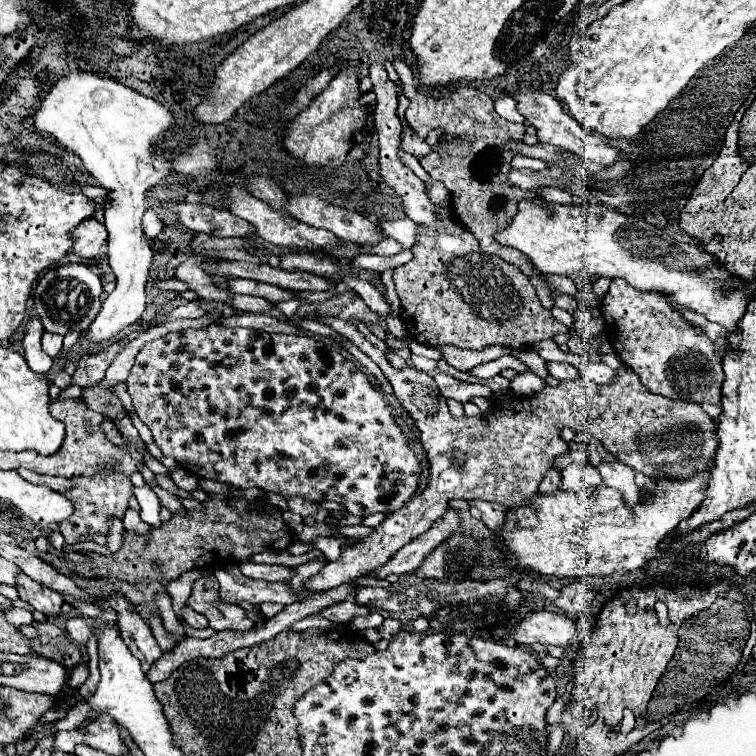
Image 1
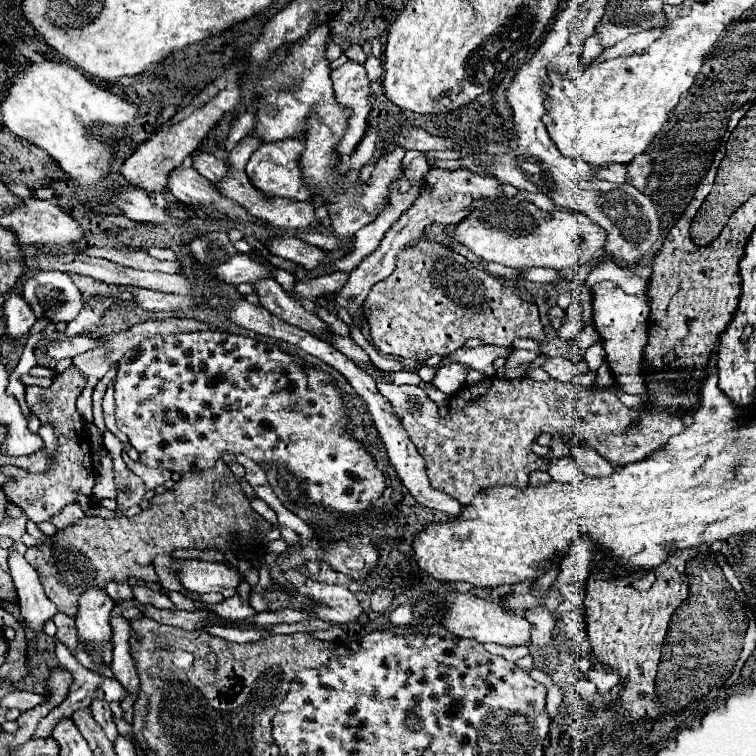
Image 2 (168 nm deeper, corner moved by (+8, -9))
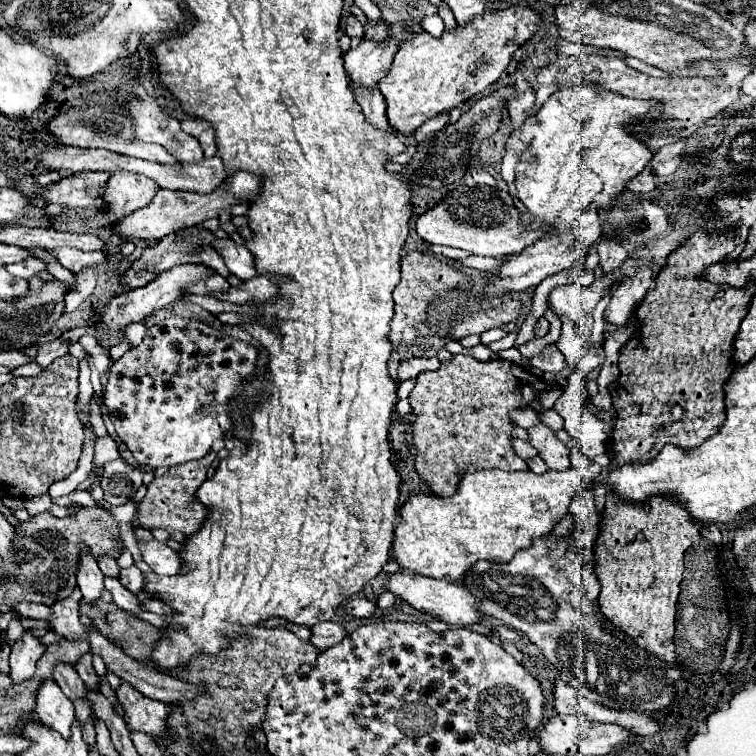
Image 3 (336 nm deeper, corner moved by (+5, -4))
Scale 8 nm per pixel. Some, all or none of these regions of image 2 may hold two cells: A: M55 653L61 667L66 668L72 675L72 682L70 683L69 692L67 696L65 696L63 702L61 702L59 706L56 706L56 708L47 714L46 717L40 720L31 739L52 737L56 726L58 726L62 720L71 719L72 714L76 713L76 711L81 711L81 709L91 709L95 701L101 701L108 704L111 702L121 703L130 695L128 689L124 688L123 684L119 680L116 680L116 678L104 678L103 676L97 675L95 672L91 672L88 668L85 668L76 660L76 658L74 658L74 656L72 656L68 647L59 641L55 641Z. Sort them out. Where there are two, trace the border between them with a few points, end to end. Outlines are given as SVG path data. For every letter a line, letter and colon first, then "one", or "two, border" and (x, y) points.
A: one

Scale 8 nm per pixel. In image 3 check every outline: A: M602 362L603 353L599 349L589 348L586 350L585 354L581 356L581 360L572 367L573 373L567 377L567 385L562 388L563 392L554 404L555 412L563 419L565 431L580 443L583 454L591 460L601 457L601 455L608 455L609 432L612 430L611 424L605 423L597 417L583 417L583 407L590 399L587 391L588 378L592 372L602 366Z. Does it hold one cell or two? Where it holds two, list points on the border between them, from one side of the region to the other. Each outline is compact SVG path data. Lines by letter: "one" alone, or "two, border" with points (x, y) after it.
A: one

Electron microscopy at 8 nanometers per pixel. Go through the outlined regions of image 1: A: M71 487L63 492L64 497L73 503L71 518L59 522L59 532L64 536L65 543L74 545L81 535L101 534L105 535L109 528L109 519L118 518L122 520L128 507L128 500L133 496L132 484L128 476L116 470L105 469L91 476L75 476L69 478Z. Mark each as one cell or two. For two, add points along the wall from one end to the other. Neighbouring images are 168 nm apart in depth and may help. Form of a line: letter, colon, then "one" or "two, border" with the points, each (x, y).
A: one

